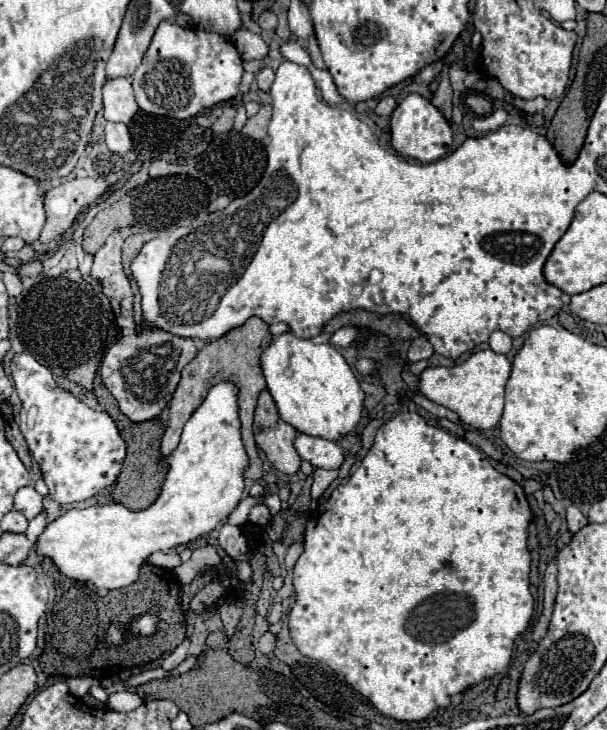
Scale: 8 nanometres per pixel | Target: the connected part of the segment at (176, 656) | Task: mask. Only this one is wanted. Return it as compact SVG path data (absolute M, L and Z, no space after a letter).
M186 638L172 654L168 654L168 658L162 662L162 668L164 670L172 670L172 668L176 668L186 656L188 656L188 646L190 646L190 640Z

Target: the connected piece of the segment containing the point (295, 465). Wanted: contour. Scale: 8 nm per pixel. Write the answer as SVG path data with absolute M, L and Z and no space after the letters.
M262 390L254 414L254 438L270 464L282 474L296 474L300 470L302 458L294 450L296 436L296 428L280 418L270 392Z

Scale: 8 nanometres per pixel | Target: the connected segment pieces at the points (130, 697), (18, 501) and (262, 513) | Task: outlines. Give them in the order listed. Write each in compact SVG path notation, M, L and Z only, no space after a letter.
M124 690L124 692L116 692L110 696L110 702L108 706L116 712L130 712L130 710L136 710L138 706L142 706L142 698L136 694L136 692L130 692L130 690Z
M24 486L16 492L14 508L20 510L28 520L32 520L42 510L42 496L34 490L34 486Z
M256 504L250 514L248 514L248 522L252 522L252 526L266 526L270 520L270 512L268 512L268 506L266 504Z

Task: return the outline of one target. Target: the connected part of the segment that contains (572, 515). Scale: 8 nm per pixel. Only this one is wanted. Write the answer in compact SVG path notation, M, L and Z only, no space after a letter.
M570 506L570 508L566 510L566 522L568 522L568 530L570 530L572 534L576 534L580 528L584 528L584 526L588 524L586 516L584 516L576 506Z

